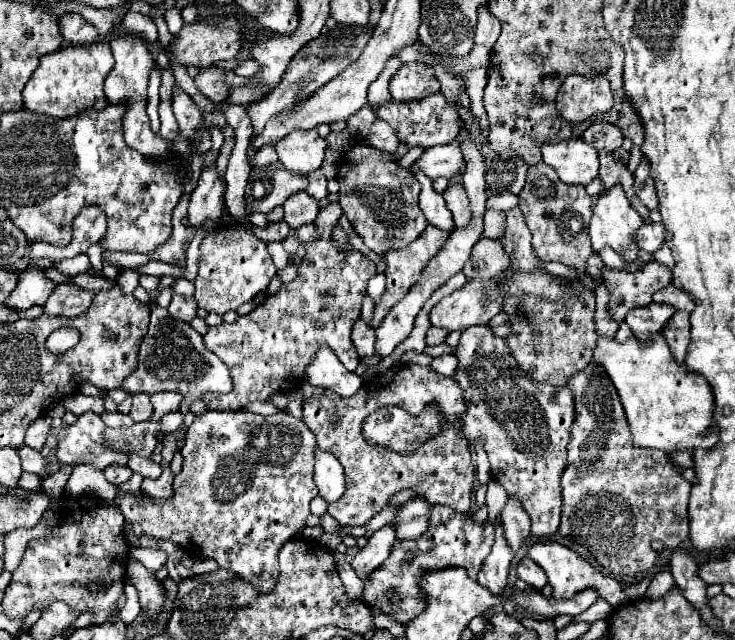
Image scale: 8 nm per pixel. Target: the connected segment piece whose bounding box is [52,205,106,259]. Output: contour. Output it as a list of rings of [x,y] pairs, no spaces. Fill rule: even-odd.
[[[96,205],[84,207],[80,211],[80,215],[76,217],[76,221],[74,221],[72,245],[68,245],[66,249],[54,247],[52,259],[68,259],[68,257],[86,253],[86,249],[92,243],[98,243],[98,233],[106,233],[106,215],[104,215],[104,211]]]

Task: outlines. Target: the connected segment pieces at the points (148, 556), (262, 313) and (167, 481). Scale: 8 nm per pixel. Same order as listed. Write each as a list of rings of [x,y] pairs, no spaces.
[[[132,549],[130,551],[132,559],[140,561],[146,569],[152,569],[152,571],[158,571],[166,565],[166,553],[162,549]]]
[[[330,203],[320,211],[320,215],[314,221],[314,227],[318,231],[318,239],[312,243],[306,243],[306,255],[298,265],[296,279],[292,283],[286,283],[278,289],[276,295],[270,295],[262,305],[258,305],[254,311],[250,311],[244,317],[238,317],[234,323],[220,323],[216,327],[208,327],[208,333],[204,335],[204,345],[212,353],[216,353],[230,369],[234,377],[234,391],[228,395],[218,395],[218,393],[204,393],[202,401],[206,403],[208,409],[212,411],[238,411],[238,407],[246,407],[252,401],[266,401],[272,393],[276,391],[292,391],[302,383],[304,369],[310,365],[316,349],[320,345],[328,345],[342,365],[348,371],[356,371],[358,367],[358,353],[356,347],[352,345],[350,333],[352,325],[360,317],[360,305],[362,297],[366,293],[366,283],[370,277],[376,275],[376,265],[364,257],[358,249],[352,245],[346,247],[336,247],[332,239],[332,229],[338,225],[342,217],[342,209],[338,203]]]
[[[168,467],[162,469],[162,475],[160,479],[156,479],[154,483],[142,483],[142,489],[152,495],[152,497],[160,497],[160,499],[170,499],[174,495],[174,489],[172,489],[172,481],[174,481],[174,475]]]

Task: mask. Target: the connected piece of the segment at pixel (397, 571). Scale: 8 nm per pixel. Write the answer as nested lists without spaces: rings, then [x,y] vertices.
[[[432,505],[428,529],[424,535],[412,541],[396,541],[388,559],[372,573],[372,581],[364,585],[364,599],[368,605],[382,609],[386,615],[394,617],[400,623],[408,623],[412,617],[424,611],[424,597],[420,593],[420,577],[428,569],[444,567],[464,567],[470,577],[476,577],[480,565],[488,557],[494,545],[494,527],[474,521],[472,517],[448,509],[446,505]]]

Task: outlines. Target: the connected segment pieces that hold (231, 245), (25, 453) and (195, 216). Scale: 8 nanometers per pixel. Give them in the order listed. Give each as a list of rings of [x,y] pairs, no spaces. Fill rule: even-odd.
[[[220,225],[208,233],[200,245],[194,299],[198,307],[224,315],[230,309],[236,311],[242,303],[250,301],[260,291],[266,291],[274,275],[276,267],[270,259],[270,253],[254,233],[242,229],[240,225]]]
[[[22,445],[18,449],[18,455],[20,455],[20,461],[22,461],[22,469],[24,471],[42,475],[42,471],[44,471],[44,457],[38,451],[30,449],[28,445]]]
[[[216,167],[202,171],[198,187],[192,193],[188,207],[188,223],[190,227],[200,227],[206,219],[218,221],[222,217],[222,191],[224,181],[218,177]]]

